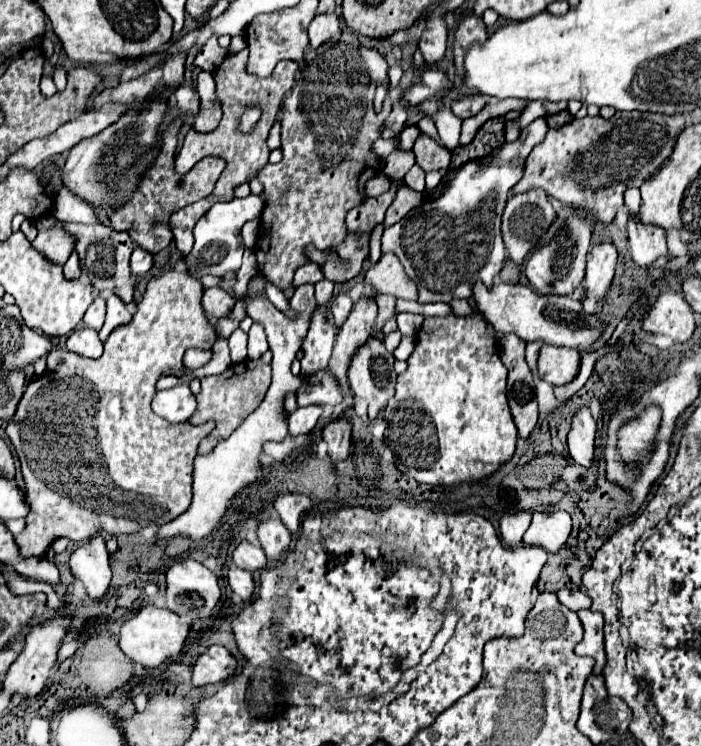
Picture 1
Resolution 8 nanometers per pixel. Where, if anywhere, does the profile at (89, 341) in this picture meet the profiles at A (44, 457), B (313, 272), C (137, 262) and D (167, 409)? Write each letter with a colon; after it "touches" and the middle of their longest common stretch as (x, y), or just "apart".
A: touches (87, 356)
B: apart
C: apart
D: apart

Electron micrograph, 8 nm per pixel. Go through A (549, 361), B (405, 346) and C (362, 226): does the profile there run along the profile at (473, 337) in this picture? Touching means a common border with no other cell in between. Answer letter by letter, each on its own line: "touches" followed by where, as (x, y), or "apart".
A: apart
B: touches (414, 348)
C: apart

